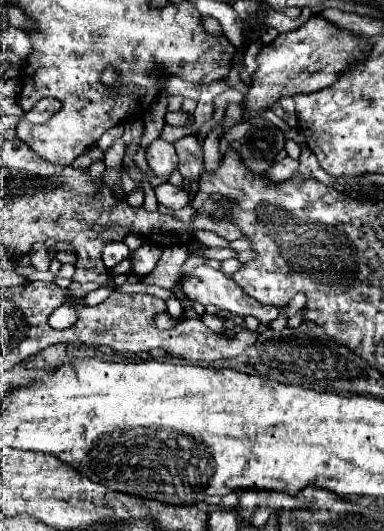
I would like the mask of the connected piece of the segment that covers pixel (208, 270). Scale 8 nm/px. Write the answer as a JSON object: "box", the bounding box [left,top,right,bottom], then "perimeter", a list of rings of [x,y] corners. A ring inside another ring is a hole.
{"box":[186,265,282,322],"perimeter":[[[201,265],[195,268],[190,277],[194,277],[196,286],[186,288],[188,296],[192,300],[198,300],[200,304],[214,304],[220,310],[226,310],[236,316],[256,316],[260,322],[272,322],[280,316],[282,308],[278,306],[264,306],[262,302],[256,302],[252,296],[244,294],[236,282],[209,266]]]}

